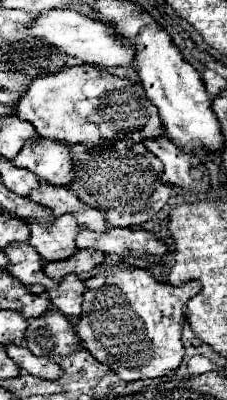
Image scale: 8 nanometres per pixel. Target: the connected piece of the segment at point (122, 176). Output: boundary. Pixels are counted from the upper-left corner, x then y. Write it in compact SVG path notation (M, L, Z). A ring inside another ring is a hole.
M129 139L103 147L103 151L87 149L83 145L71 145L75 159L75 183L71 191L87 203L107 215L111 227L139 227L151 221L161 211L171 195L171 187L161 183L163 163L143 147L143 143L131 143Z

